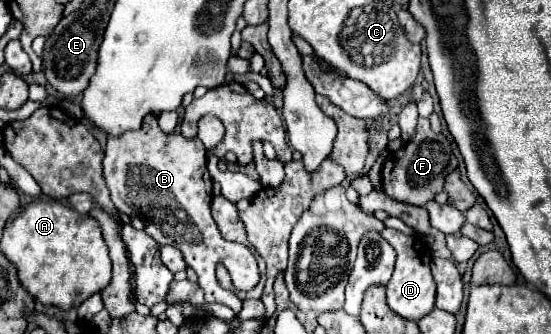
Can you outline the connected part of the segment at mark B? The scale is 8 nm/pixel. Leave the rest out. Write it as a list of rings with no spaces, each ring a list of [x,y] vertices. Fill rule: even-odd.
[[[149,114],[143,118],[141,130],[107,138],[103,176],[107,188],[111,190],[111,200],[119,212],[141,218],[145,226],[153,224],[153,232],[147,234],[159,242],[159,246],[173,244],[183,252],[187,266],[197,272],[199,286],[205,290],[205,300],[209,304],[219,302],[231,306],[235,312],[241,310],[241,300],[233,292],[219,286],[215,266],[225,264],[233,278],[233,286],[245,290],[251,290],[259,282],[259,268],[247,246],[223,240],[217,230],[209,208],[213,198],[213,182],[207,170],[207,150],[199,138],[187,140],[177,132],[165,134],[157,124],[157,116]]]

